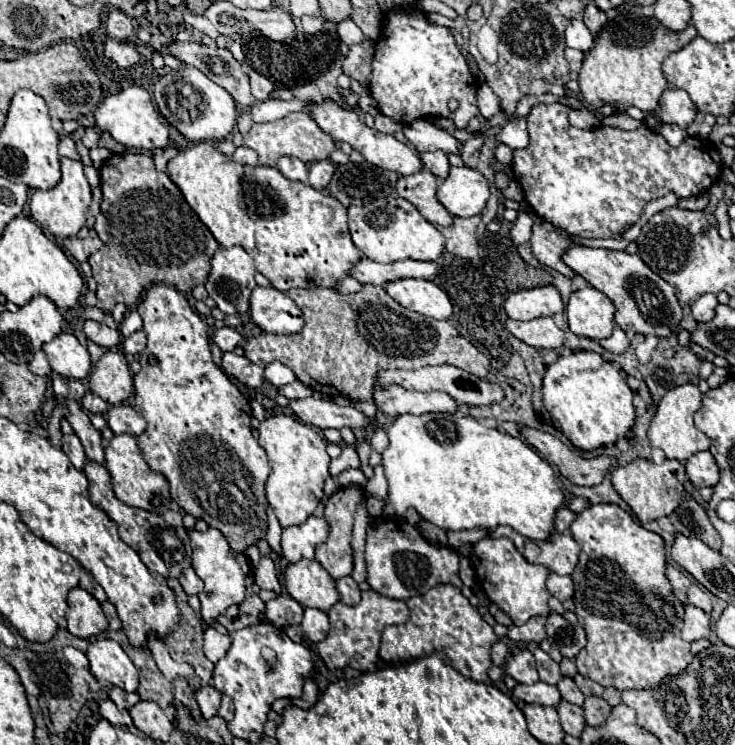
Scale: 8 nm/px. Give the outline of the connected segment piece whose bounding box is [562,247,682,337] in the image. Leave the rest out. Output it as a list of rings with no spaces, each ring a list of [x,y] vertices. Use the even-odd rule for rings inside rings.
[[[570,247],[564,251],[562,261],[580,277],[584,277],[594,289],[602,291],[616,307],[614,321],[628,335],[658,335],[666,337],[676,333],[682,319],[682,309],[674,295],[674,287],[656,275],[636,253],[592,249],[592,247]]]

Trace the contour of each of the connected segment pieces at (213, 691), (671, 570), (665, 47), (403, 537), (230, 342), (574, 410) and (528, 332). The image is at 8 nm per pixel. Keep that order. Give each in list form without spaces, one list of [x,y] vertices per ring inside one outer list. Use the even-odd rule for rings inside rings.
[[[208,683],[208,685],[204,685],[196,691],[196,701],[198,701],[200,713],[204,717],[214,717],[216,715],[218,707],[220,707],[220,699],[222,699],[222,693],[212,683]]]
[[[672,565],[666,567],[666,577],[668,577],[670,585],[672,585],[674,595],[676,595],[682,603],[686,603],[686,589],[692,585],[690,579],[688,579],[680,569],[676,569],[676,567],[672,567]]]
[[[622,13],[608,21],[594,39],[594,47],[586,53],[580,69],[580,95],[592,107],[602,107],[606,103],[628,107],[634,105],[644,113],[658,107],[658,97],[668,87],[662,75],[662,63],[672,51],[680,51],[696,37],[696,29],[688,25],[680,33],[672,33],[654,17],[644,17],[638,13]]]
[[[404,519],[382,521],[376,527],[368,529],[366,537],[366,581],[370,587],[390,599],[408,599],[412,595],[424,595],[424,591],[436,587],[438,583],[450,583],[462,587],[458,577],[458,553],[452,547],[430,545],[420,531],[406,523]]]
[[[222,327],[222,329],[216,329],[214,333],[214,343],[222,349],[222,351],[234,351],[240,343],[242,343],[242,335],[232,329],[232,327]]]
[[[594,351],[560,355],[558,361],[546,369],[542,395],[544,407],[552,415],[556,427],[574,447],[584,451],[614,443],[634,425],[634,393],[622,379],[620,371]]]
[[[538,317],[532,321],[506,319],[506,331],[510,331],[514,337],[536,349],[556,349],[564,343],[564,331],[556,327],[552,317]]]

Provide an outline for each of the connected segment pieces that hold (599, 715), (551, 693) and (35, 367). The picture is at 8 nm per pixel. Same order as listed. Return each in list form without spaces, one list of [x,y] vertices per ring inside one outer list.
[[[588,697],[588,705],[584,705],[586,723],[590,727],[602,727],[610,715],[612,707],[602,697]]]
[[[518,683],[512,691],[518,699],[526,701],[526,703],[534,703],[534,705],[544,705],[544,707],[558,707],[562,695],[558,691],[558,687],[548,685],[548,683],[534,683],[534,685],[522,685]]]
[[[40,349],[40,351],[34,355],[34,359],[30,361],[30,369],[32,369],[32,373],[36,373],[36,375],[44,375],[44,377],[50,377],[50,375],[52,375],[48,357],[46,357],[46,353],[44,353],[42,349]]]

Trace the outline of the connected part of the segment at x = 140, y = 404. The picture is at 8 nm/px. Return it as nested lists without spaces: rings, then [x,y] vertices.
[[[164,283],[152,285],[138,305],[138,313],[148,337],[148,345],[140,353],[142,371],[134,375],[134,409],[148,423],[146,431],[136,437],[138,447],[146,463],[168,477],[172,499],[186,513],[220,529],[230,547],[244,553],[248,545],[256,543],[256,539],[266,533],[268,501],[264,497],[264,483],[270,475],[268,457],[250,431],[250,405],[226,373],[212,361],[208,349],[208,325],[176,287]]]

